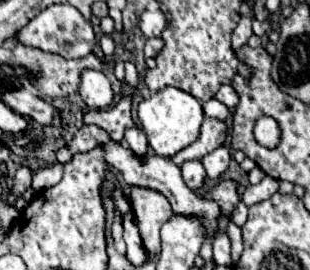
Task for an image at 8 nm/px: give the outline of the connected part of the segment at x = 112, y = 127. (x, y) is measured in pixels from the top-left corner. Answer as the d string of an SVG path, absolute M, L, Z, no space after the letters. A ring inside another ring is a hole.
M123 97L117 105L109 107L109 109L85 113L85 123L99 125L99 127L103 127L111 135L111 139L121 141L123 139L123 131L127 127L133 127L131 97Z

